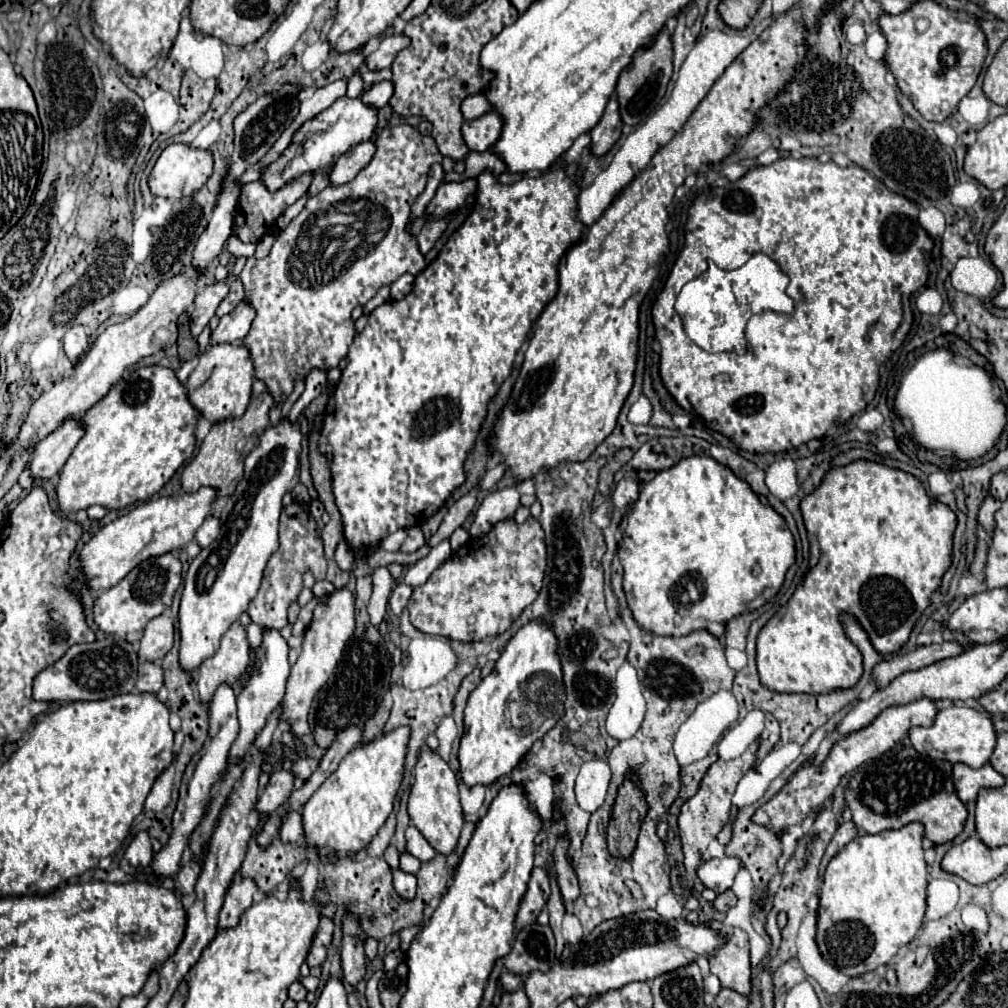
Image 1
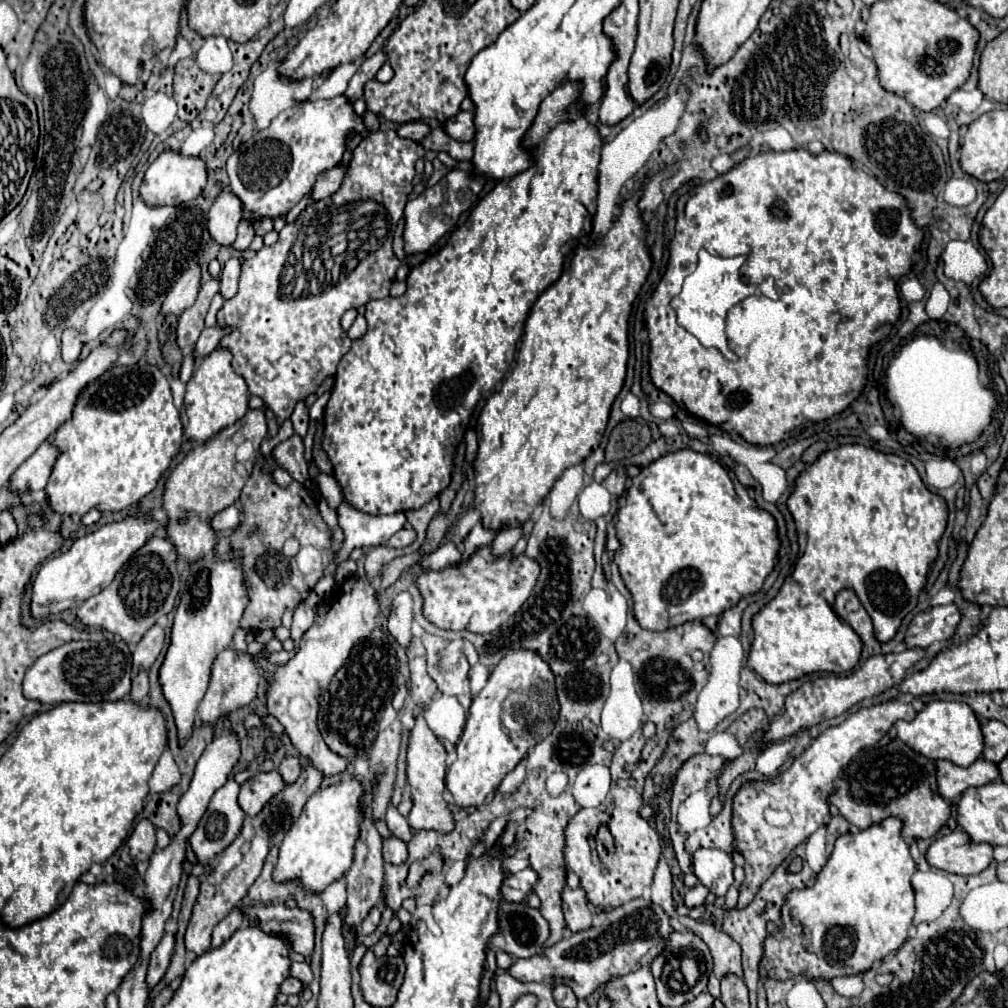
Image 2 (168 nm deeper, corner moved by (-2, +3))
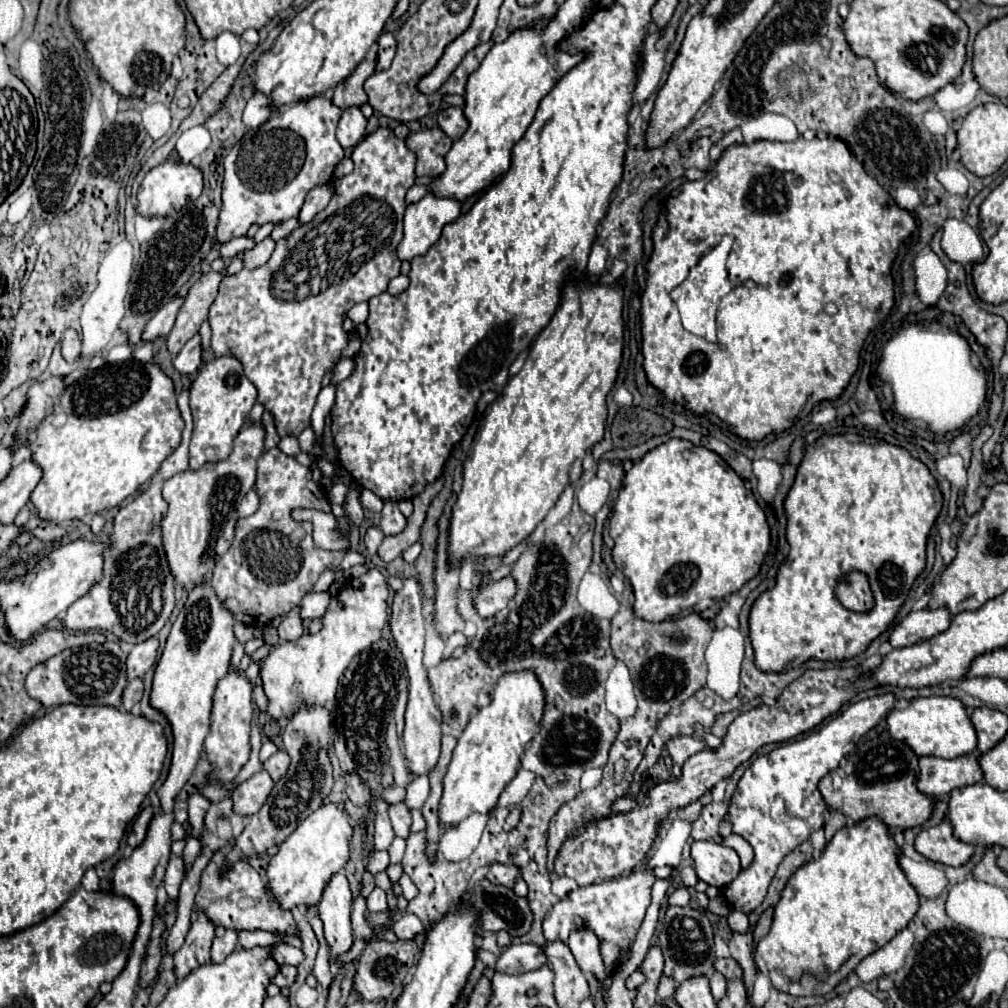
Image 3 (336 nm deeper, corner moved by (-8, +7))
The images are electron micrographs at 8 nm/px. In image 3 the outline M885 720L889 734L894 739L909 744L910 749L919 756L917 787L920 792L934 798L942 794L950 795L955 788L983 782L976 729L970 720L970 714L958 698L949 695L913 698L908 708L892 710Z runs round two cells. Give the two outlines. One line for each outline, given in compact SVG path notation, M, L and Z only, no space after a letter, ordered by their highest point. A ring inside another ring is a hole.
M949 695L913 698L908 708L892 710L885 720L889 734L894 739L909 744L910 749L919 757L954 759L971 754L978 746L978 736L970 720L970 714L958 698Z
M976 749L971 754L954 759L919 757L920 775L917 787L920 792L934 798L942 794L950 795L955 788L983 782L980 755L981 753Z

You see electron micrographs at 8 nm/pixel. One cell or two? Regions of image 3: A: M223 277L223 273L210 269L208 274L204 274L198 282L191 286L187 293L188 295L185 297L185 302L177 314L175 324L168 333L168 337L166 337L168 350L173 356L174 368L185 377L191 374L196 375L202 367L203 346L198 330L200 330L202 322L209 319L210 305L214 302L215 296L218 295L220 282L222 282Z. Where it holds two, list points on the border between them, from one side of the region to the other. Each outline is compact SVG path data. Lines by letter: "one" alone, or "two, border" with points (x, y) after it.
A: two, border (197, 333), (184, 345), (173, 357)

